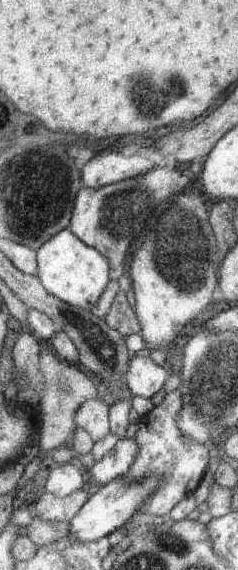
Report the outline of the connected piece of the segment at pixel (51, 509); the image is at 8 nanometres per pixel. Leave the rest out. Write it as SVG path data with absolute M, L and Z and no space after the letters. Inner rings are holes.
M87 488L75 492L67 498L59 498L55 494L45 492L41 498L37 498L35 512L39 518L43 518L47 522L71 522L83 510L83 506L87 506L89 498L91 496L89 496Z

